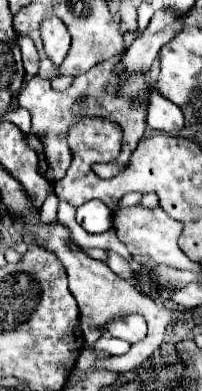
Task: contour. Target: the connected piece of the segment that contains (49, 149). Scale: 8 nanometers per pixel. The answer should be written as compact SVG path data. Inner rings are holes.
M116 54L114 58L96 64L86 74L80 74L78 78L72 80L68 90L58 92L52 88L52 78L34 76L18 94L18 104L30 110L32 114L32 130L28 134L28 144L36 150L40 158L40 172L44 174L48 182L56 182L64 178L72 162L72 154L66 144L68 126L86 114L104 114L104 118L112 118L124 130L124 146L122 146L120 158L108 164L94 164L92 170L102 178L112 178L114 174L120 174L128 166L130 156L136 150L146 130L146 114L148 114L148 104L150 104L148 96L152 92L152 78L146 74L128 72L128 78L120 80L120 76L116 74L116 66L120 64L122 56L124 54Z

